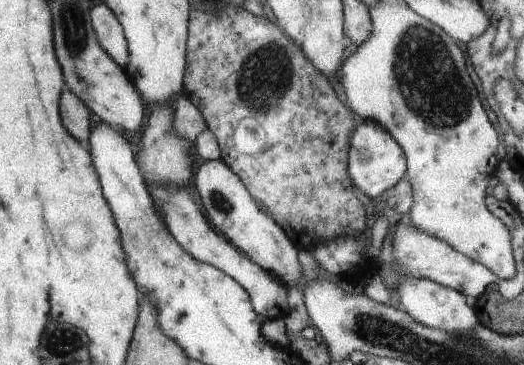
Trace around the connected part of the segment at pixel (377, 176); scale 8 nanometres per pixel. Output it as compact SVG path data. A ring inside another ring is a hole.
M362 121L353 132L347 171L353 184L371 199L386 196L407 174L407 160L400 145L376 121Z

